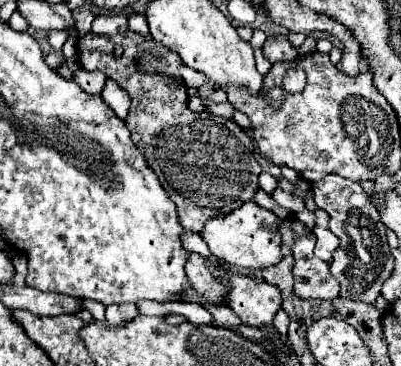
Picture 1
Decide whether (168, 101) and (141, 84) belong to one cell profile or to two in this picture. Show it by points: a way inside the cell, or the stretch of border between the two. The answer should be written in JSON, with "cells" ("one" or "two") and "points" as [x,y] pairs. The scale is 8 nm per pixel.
{"cells":"one","points":[[158,85]]}

